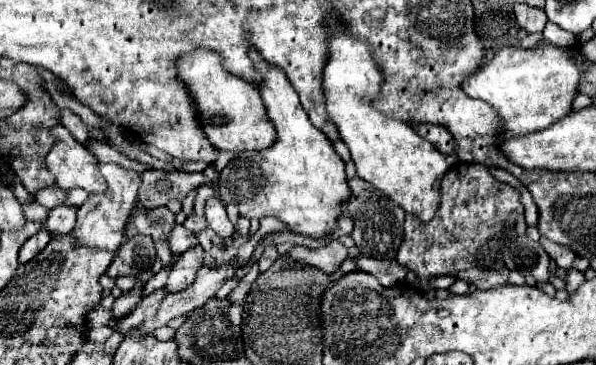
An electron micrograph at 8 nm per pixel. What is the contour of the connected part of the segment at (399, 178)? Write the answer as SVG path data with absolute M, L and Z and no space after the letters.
M334 18L328 28L330 62L324 68L326 110L338 126L344 144L352 152L358 176L386 194L386 198L390 198L406 214L414 214L420 222L430 222L438 210L440 182L458 162L456 154L440 154L428 140L418 136L410 124L394 120L366 104L366 98L372 98L382 86L382 74L378 66L374 66L372 52L364 42L352 38L338 18Z

